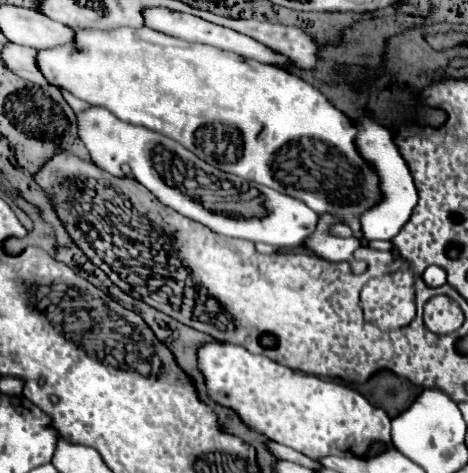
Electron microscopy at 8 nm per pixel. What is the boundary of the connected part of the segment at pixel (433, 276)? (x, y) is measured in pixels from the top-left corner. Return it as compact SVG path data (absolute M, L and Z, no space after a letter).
M428 266L422 272L422 278L428 286L442 286L446 282L446 272L440 266Z

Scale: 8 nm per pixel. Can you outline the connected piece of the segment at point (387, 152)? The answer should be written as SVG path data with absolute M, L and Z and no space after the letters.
M362 118L356 126L360 126L356 138L360 154L380 172L380 190L384 192L384 200L376 208L372 208L372 212L364 212L362 232L366 240L392 240L392 236L402 230L402 226L410 220L412 210L416 208L418 192L414 186L414 178L392 140L392 134L384 126L376 124L372 118Z

